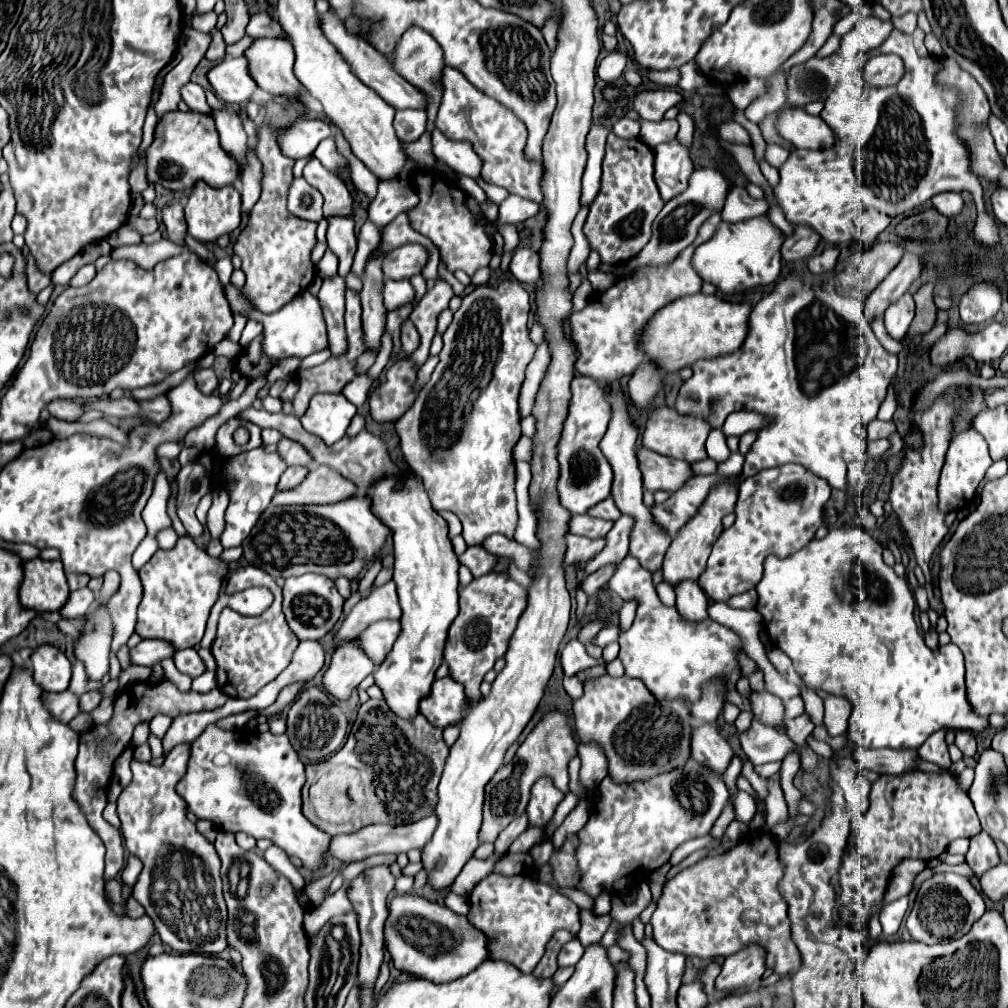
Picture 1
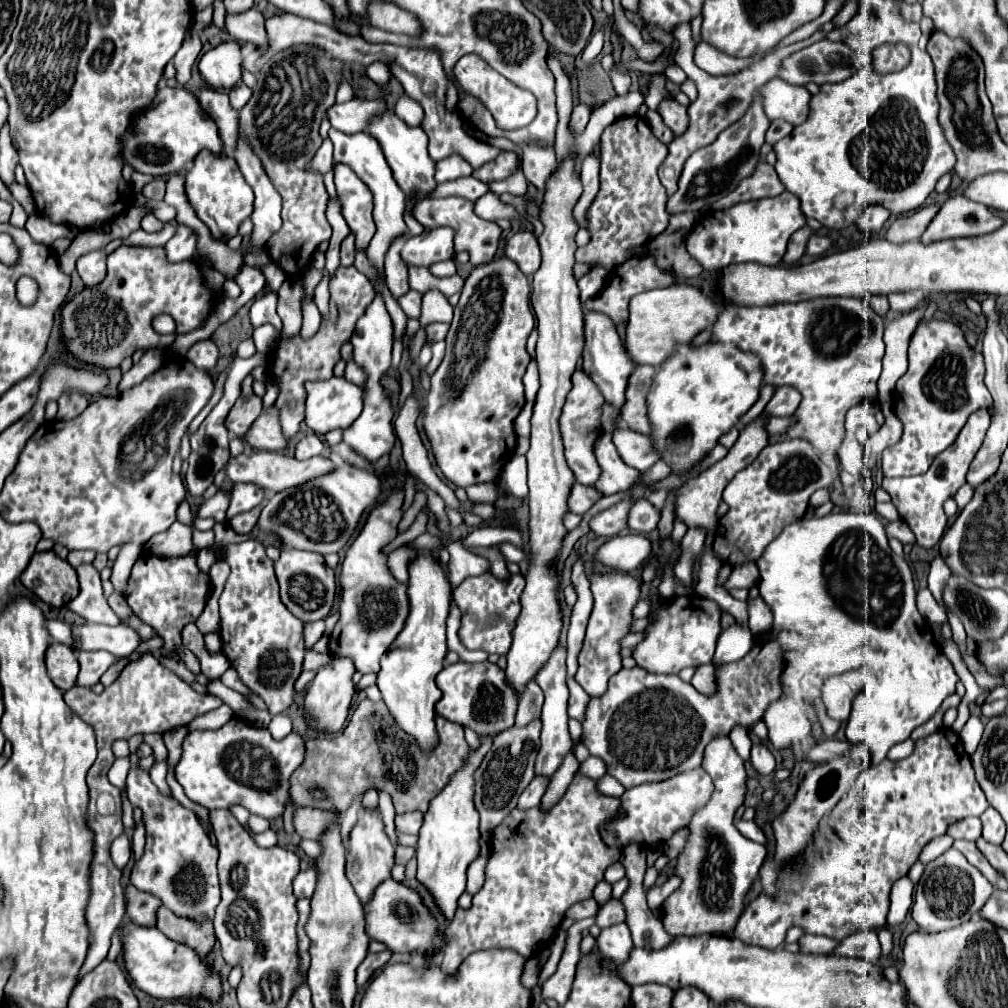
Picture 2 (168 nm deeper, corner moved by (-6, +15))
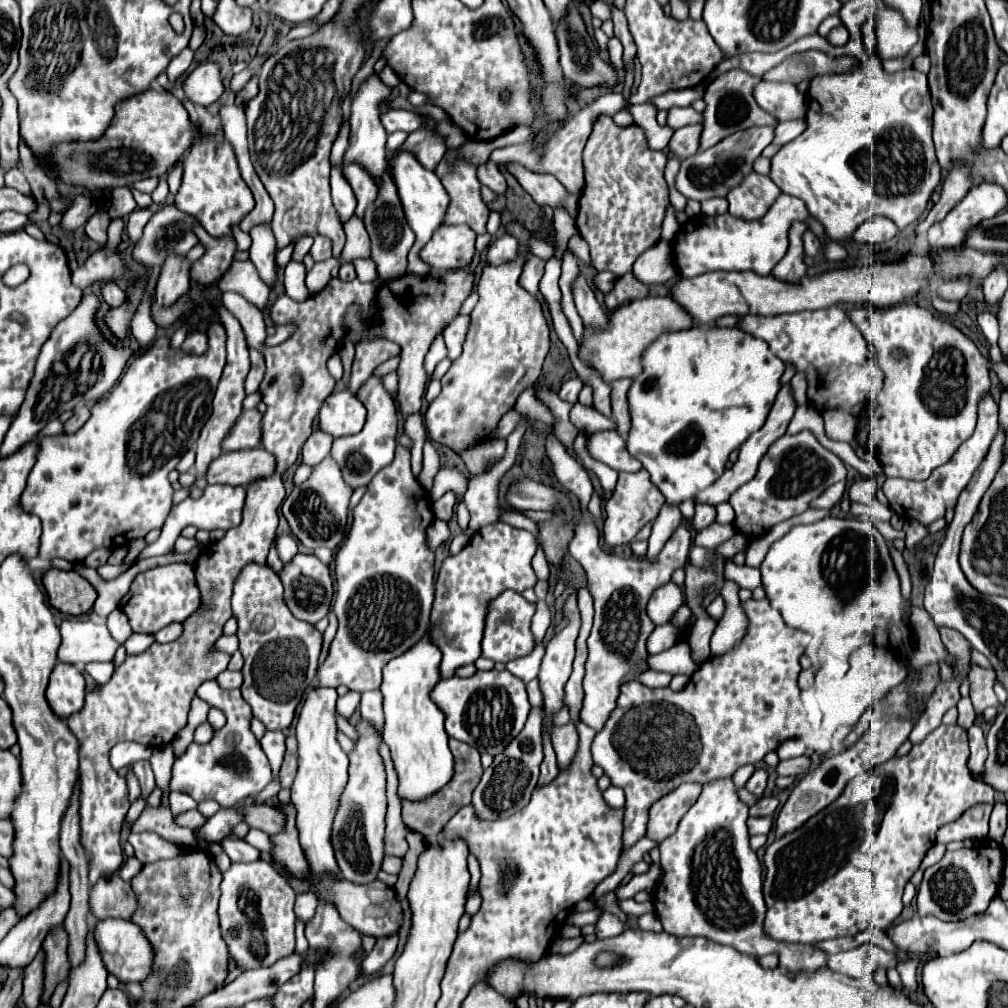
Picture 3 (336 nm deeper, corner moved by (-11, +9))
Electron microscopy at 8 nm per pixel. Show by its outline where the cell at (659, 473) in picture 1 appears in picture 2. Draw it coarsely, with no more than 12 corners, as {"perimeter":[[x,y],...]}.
{"perimeter":[[630,428],[612,434],[624,464],[644,470],[658,462],[650,438]]}

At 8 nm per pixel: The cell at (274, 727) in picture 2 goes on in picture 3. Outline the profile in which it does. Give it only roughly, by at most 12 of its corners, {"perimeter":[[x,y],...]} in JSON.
{"perimeter":[[267,732],[261,738],[263,752],[273,772],[279,772],[285,756],[285,734]]}

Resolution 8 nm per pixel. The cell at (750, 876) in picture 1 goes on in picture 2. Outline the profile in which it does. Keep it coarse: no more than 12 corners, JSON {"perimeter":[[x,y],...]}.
{"perimeter":[[802,936],[808,954],[832,954],[840,942],[826,936]]}

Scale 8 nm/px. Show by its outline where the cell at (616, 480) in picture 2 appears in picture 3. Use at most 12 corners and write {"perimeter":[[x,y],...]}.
{"perimeter":[[577,404],[571,422],[583,434],[617,428],[597,408]]}

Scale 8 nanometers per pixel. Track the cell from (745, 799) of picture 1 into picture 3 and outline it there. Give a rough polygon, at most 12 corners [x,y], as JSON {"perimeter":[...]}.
{"perimeter":[[749,818],[749,834],[767,834],[773,818]]}

